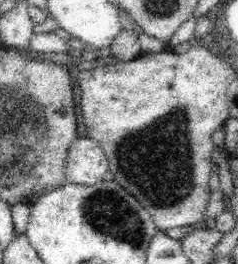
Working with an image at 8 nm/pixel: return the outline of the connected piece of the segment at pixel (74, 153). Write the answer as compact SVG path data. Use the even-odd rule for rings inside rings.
M89 137L77 138L69 146L66 159L68 184L91 186L101 183L107 173L107 156L103 148Z

